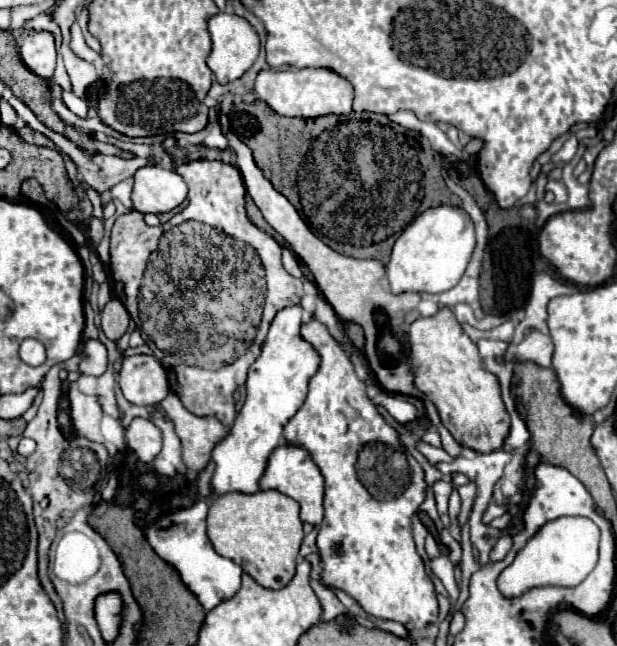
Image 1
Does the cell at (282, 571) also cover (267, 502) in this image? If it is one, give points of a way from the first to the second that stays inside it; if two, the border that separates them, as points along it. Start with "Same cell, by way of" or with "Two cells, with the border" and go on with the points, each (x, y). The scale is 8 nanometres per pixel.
Same cell, by way of (265, 553)

